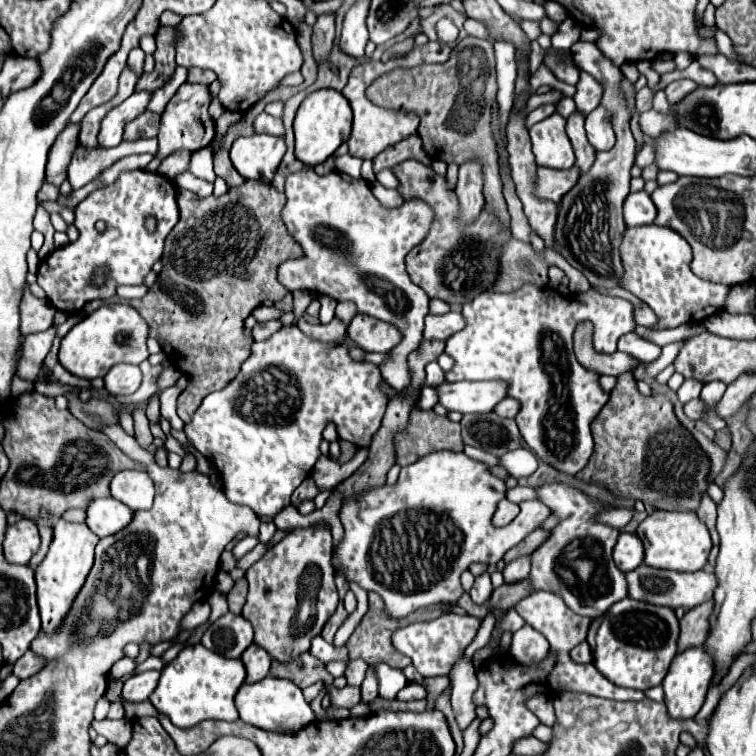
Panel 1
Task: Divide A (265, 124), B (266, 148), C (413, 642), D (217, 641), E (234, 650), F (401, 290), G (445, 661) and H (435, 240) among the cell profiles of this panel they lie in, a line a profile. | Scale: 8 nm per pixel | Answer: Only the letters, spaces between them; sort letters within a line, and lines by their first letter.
A
B
C G
D E
F
H

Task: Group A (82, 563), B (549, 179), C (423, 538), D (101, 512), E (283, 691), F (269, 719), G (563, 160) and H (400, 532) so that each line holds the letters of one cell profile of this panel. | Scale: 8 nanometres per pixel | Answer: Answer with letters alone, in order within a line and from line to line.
A
B
C H
D
E F
G

